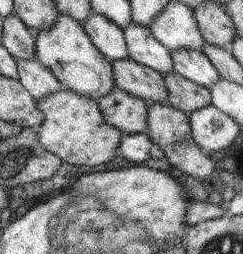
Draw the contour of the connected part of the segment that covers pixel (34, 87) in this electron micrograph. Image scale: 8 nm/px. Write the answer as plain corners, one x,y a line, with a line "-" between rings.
18,58
16,61
20,84
36,101
64,89
58,79
37,59
26,61

